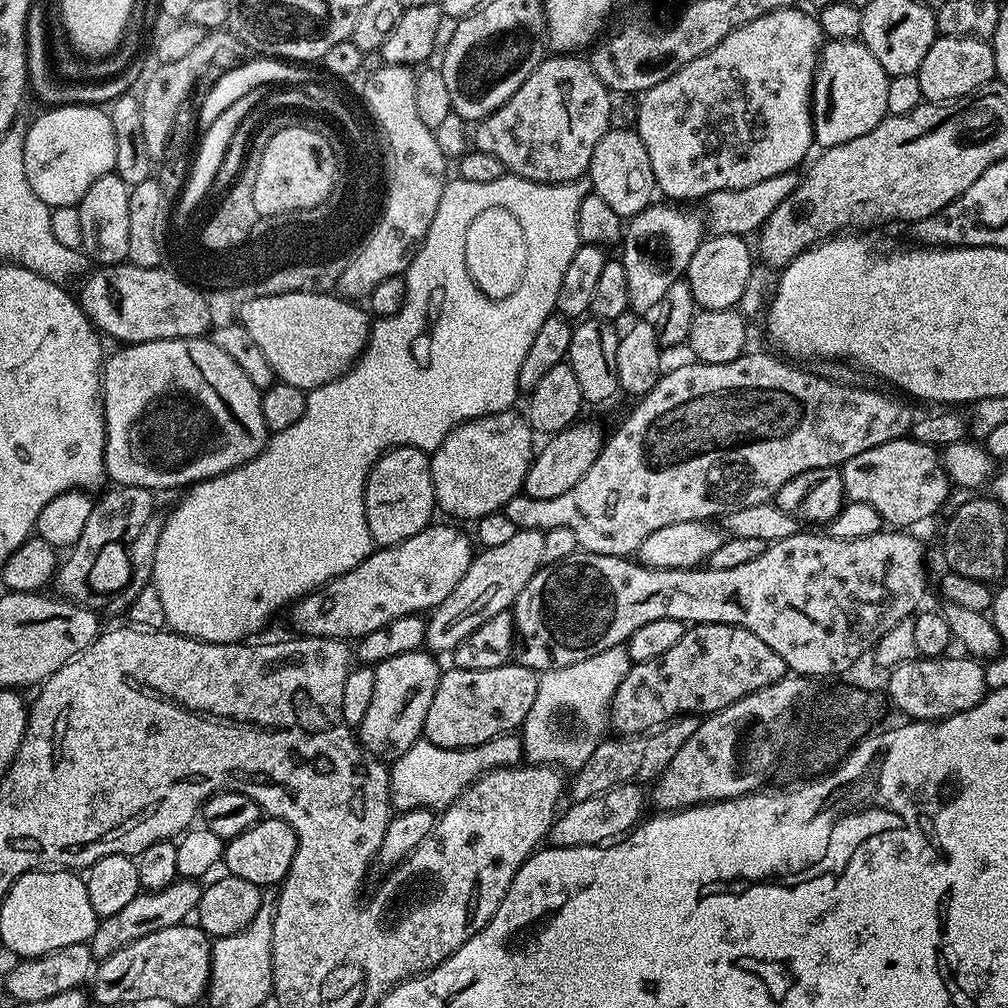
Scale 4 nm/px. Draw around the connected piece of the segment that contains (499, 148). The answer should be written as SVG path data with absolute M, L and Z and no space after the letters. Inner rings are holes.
M552 54L541 60L502 107L475 125L475 147L500 159L511 175L539 184L565 184L585 175L594 146L602 142L613 123L614 96L594 74L591 63L580 58Z

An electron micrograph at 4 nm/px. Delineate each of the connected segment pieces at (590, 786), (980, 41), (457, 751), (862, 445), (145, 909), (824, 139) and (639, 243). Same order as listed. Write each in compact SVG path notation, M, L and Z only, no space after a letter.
M696 714L677 716L676 719L669 720L667 724L650 732L616 734L613 735L613 740L611 738L601 740L594 754L586 758L584 767L575 773L576 781L573 784L571 781L570 784L571 799L594 798L594 794L602 794L619 784L644 782L647 776L659 777L674 758L674 754L682 750L682 742L686 742L686 738L690 738L690 734L698 730L700 722L701 717Z
M942 36L926 50L926 58L922 58L922 66L917 70L918 86L922 86L924 100L957 100L969 96L985 84L993 83L996 76L996 59L992 53L992 45L987 39L978 36Z
M515 731L503 732L485 744L469 748L443 748L426 739L419 739L394 761L390 768L390 804L405 812L411 808L443 810L466 789L494 768L514 768L524 760L524 743Z
M745 351L743 356L734 358L734 362L722 362L721 364L680 364L673 372L665 371L660 380L644 396L635 401L636 409L621 422L616 428L616 433L609 435L604 441L604 448L598 454L594 466L586 470L586 474L573 486L566 490L566 494L558 494L558 498L530 498L526 495L510 498L502 512L508 515L508 520L517 529L538 528L547 530L554 526L566 526L574 530L574 538L577 545L585 552L594 554L610 554L611 556L631 557L637 551L646 538L654 530L662 530L662 526L670 526L674 522L690 522L691 520L712 520L723 517L737 508L749 508L755 504L763 504L771 501L783 484L793 476L805 472L810 468L831 468L842 466L854 454L862 454L862 450L870 450L882 442L899 440L907 437L912 431L914 411L908 404L900 405L892 396L884 392L875 392L872 388L851 388L848 384L835 384L824 376L815 376L804 368L795 368L768 352Z
M177 878L165 888L159 888L157 892L141 890L134 898L134 902L129 902L125 908L118 910L118 914L110 914L99 921L90 941L93 957L97 961L103 962L118 950L122 950L122 946L142 938L154 930L185 923L195 913L201 891L201 881L196 878Z
M859 39L828 40L812 84L812 130L821 149L833 148L850 138L862 138L888 115L886 90L890 77L874 54Z
M653 202L648 207L642 209L637 216L631 217L627 221L622 237L622 259L626 266L626 284L630 286L630 298L628 307L634 313L648 314L648 312L659 305L660 300L670 290L670 286L676 280L681 279L682 274L687 273L690 258L694 258L694 250L698 250L700 241L705 239L706 224L699 211L691 212L691 207L681 206L676 202L664 202L668 204L659 204Z

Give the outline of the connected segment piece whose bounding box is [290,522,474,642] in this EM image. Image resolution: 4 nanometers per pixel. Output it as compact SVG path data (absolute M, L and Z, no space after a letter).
M433 523L402 542L377 547L346 574L301 596L290 608L297 633L348 642L351 636L365 636L403 616L431 613L462 582L474 555L471 538L448 523Z

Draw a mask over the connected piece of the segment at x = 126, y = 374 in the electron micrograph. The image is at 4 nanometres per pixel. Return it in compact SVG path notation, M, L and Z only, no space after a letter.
M186 337L184 339L172 340L152 340L142 341L140 343L129 343L127 346L120 346L120 349L113 354L112 357L105 359L102 364L102 395L104 398L104 425L106 426L106 442L104 443L104 471L107 479L113 485L119 486L121 484L129 484L130 486L138 486L139 488L146 488L149 490L157 490L156 488L180 488L191 486L201 480L208 480L211 476L220 476L223 472L229 472L232 468L238 467L240 464L245 464L248 460L253 460L270 439L270 433L266 422L262 418L262 406L260 405L260 397L262 395L261 389L254 386L254 382L250 382L250 378L246 378L246 374L242 374L242 366L238 366L238 362L234 362L234 358L230 358L230 354L226 354L226 350L218 350L218 346L214 346L211 339Z

